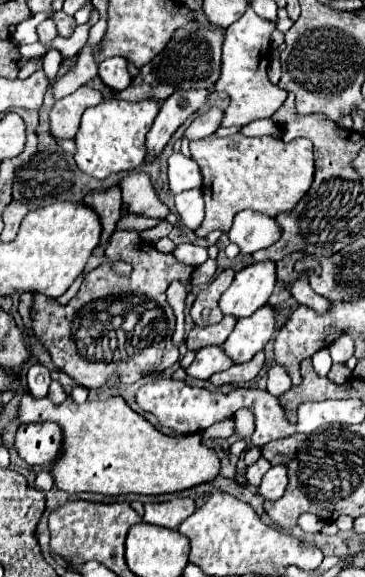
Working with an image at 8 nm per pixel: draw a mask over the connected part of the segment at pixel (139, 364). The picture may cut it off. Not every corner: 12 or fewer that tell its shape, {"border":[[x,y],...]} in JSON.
{"border":[[137,231],[59,305],[33,293],[35,337],[83,387],[179,361],[171,281],[195,267]]}

